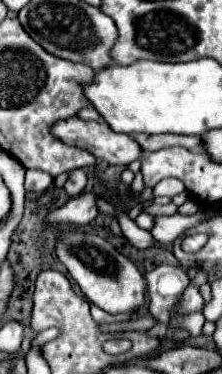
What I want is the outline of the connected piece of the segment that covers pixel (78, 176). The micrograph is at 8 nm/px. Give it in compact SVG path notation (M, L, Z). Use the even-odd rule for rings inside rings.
M77 168L77 170L69 172L69 178L67 178L67 182L65 182L63 188L65 188L65 192L69 196L77 196L77 194L83 192L85 184L87 184L87 176L85 176L85 172L81 168Z

